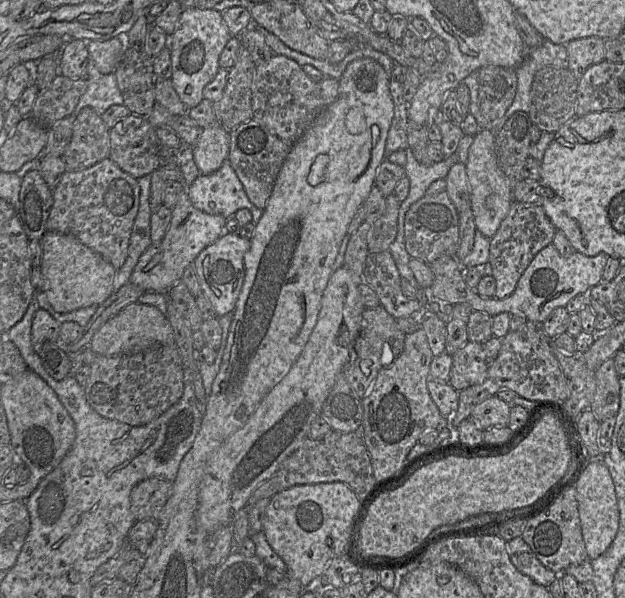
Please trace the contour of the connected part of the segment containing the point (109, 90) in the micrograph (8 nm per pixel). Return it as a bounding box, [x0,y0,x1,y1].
[71,58,124,116]

